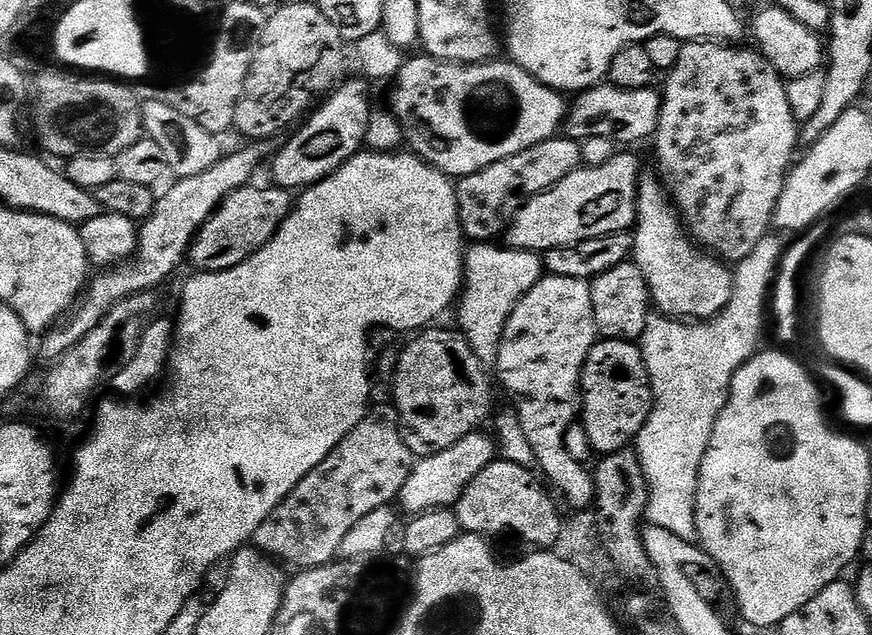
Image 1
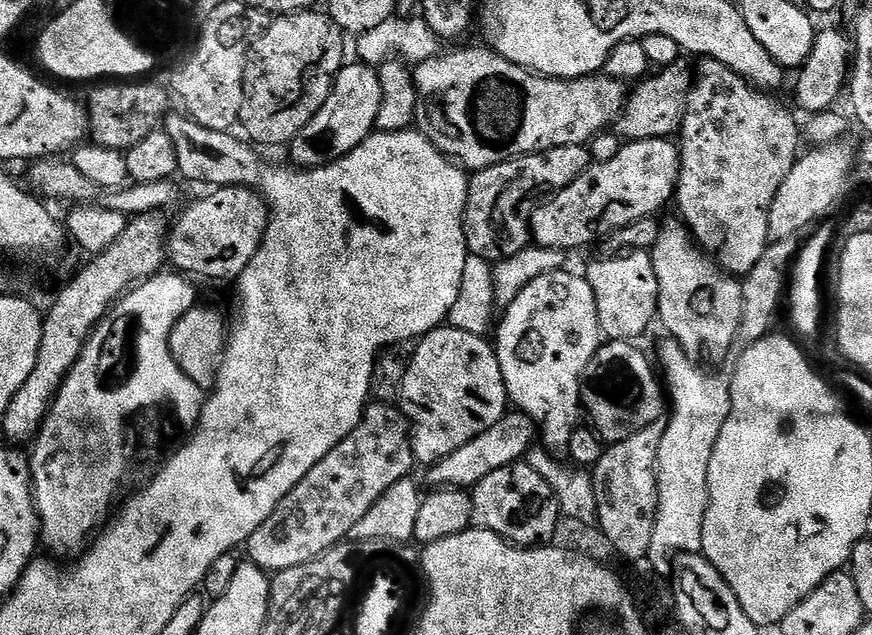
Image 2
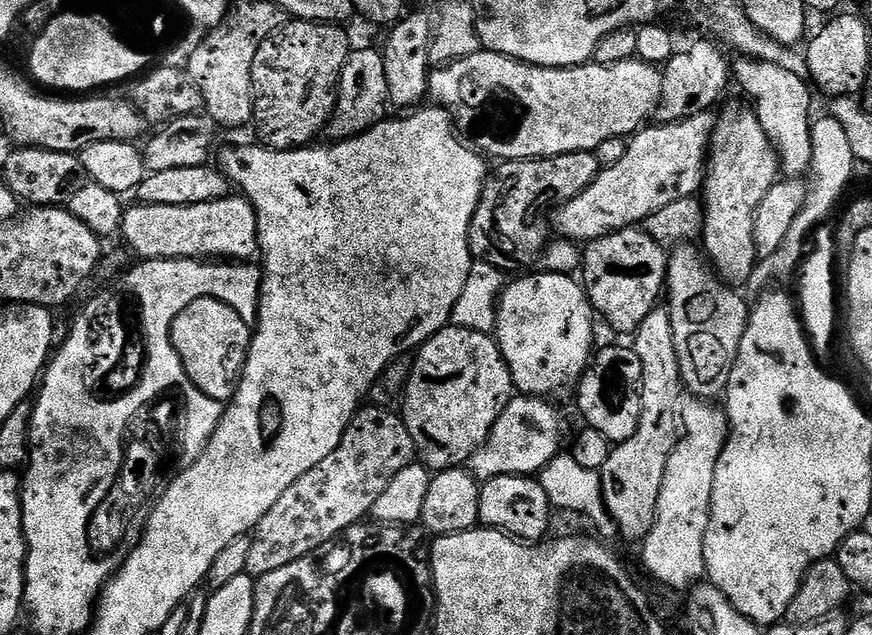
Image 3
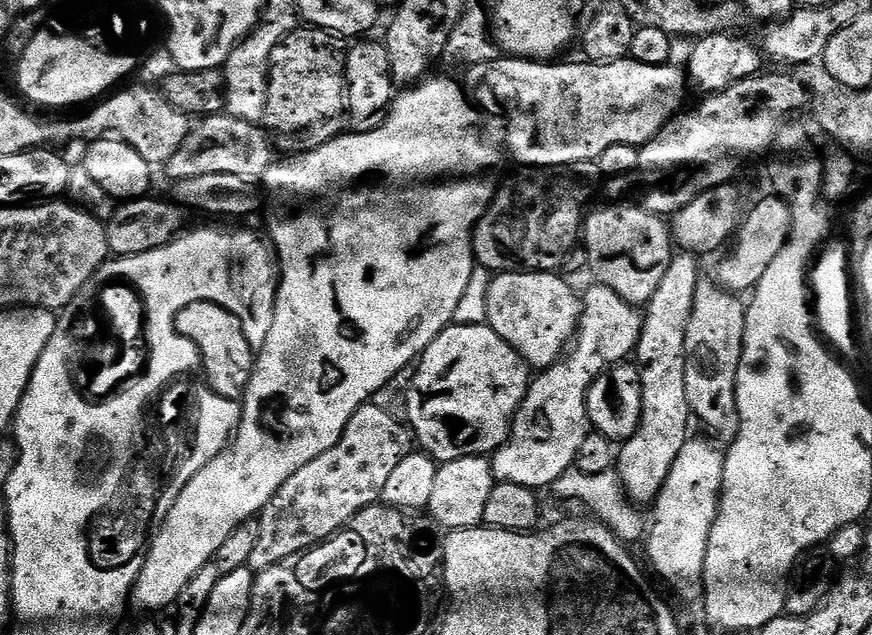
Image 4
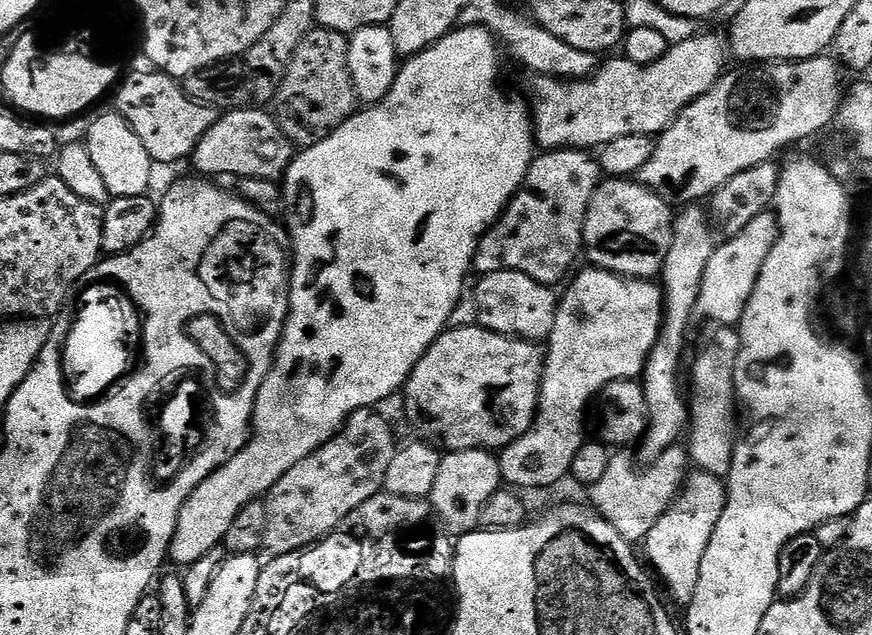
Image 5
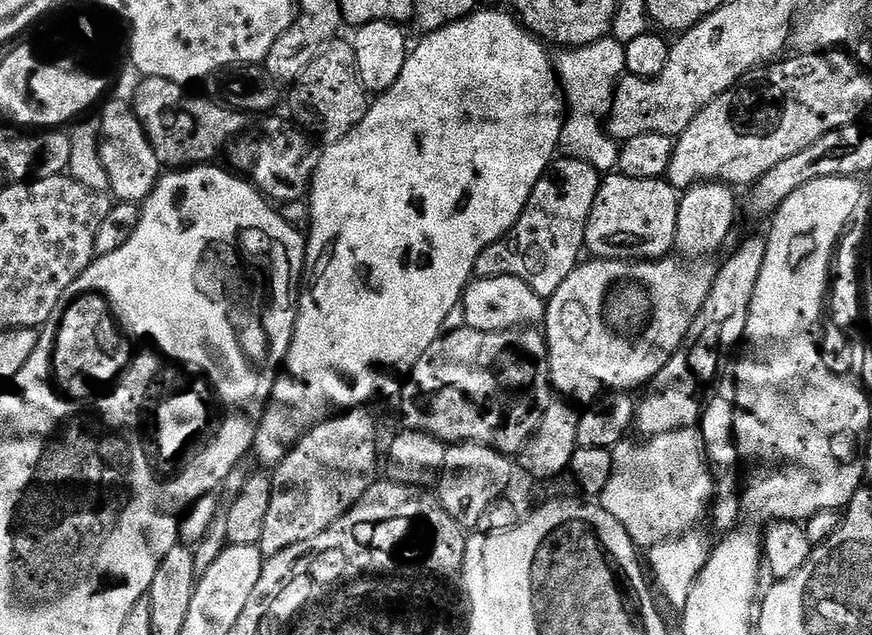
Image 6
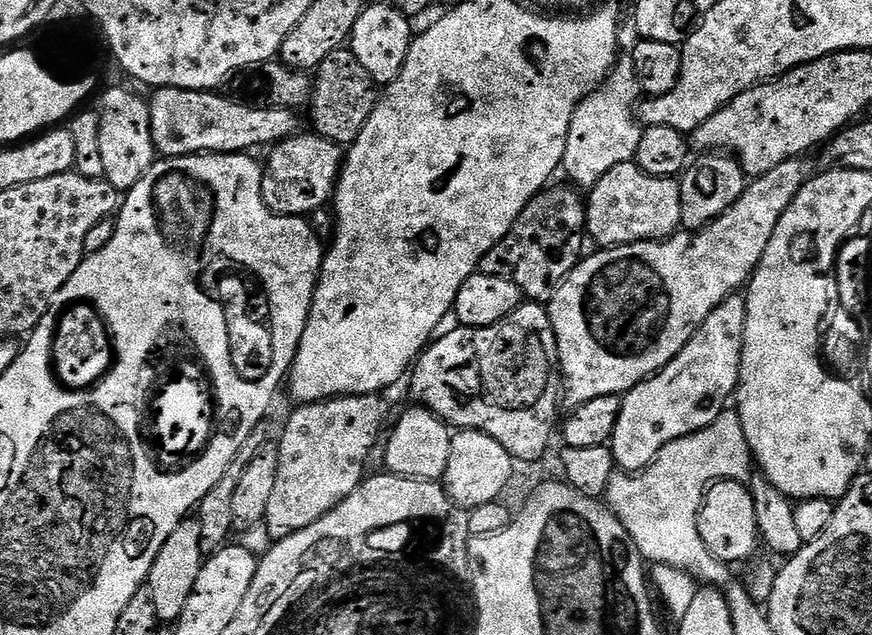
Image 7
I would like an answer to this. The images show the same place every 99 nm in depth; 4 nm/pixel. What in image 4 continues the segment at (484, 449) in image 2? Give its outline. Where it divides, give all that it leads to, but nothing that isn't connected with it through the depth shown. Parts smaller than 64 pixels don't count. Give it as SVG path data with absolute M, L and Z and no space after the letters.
M592 286L588 293L583 293L582 307L580 310L580 327L576 329L574 337L574 347L561 359L559 362L552 365L551 368L545 368L539 373L540 376L531 381L528 386L528 392L524 396L520 408L516 412L515 418L512 419L512 429L508 432L508 438L503 444L499 445L490 456L490 465L492 467L493 477L502 484L517 484L518 486L526 486L533 490L547 489L553 482L555 482L563 472L569 471L576 463L576 454L578 446L582 446L582 442L590 435L590 425L588 422L588 411L586 410L586 398L592 383L597 380L608 368L614 364L623 364L635 353L636 344L640 341L640 331L642 330L642 322L644 321L641 309L635 304L628 304L618 294L614 294L609 288L602 288L599 286Z

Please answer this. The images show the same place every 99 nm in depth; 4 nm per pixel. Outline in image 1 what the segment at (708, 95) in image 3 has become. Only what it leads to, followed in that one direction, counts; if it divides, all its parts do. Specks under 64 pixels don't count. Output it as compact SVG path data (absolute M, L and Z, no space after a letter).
M604 82L575 97L576 105L566 112L566 132L574 140L588 136L609 136L620 146L636 146L639 140L655 137L660 113L661 93L655 87L626 90Z

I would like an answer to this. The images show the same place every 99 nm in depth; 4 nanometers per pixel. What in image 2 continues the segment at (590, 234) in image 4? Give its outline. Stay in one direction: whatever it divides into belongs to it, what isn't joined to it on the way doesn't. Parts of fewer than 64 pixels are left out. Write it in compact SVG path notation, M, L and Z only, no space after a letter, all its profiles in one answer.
M630 252L623 256L599 258L586 271L590 290L594 290L594 302L598 302L600 331L608 340L639 341L639 336L657 319L658 278L654 275L654 264L648 252Z

